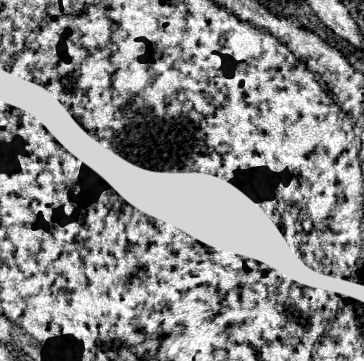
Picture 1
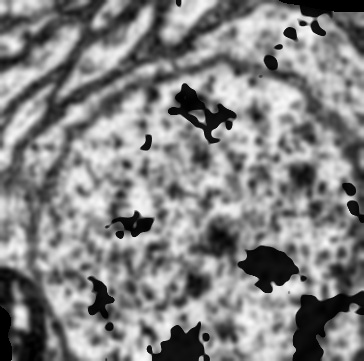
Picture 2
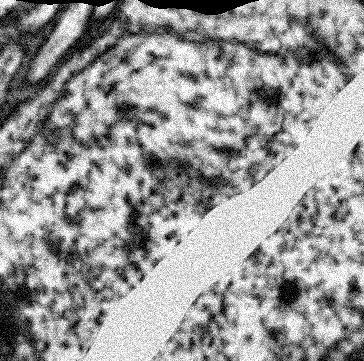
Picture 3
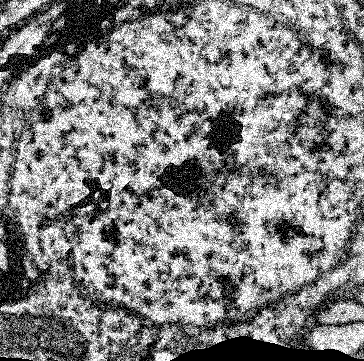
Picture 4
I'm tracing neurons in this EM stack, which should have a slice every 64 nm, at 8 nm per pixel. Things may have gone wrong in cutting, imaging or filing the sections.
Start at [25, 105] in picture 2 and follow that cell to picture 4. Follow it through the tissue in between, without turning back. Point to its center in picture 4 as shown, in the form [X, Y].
[24, 44]

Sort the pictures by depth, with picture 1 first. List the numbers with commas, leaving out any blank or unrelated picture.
1, 3, 4, 2

